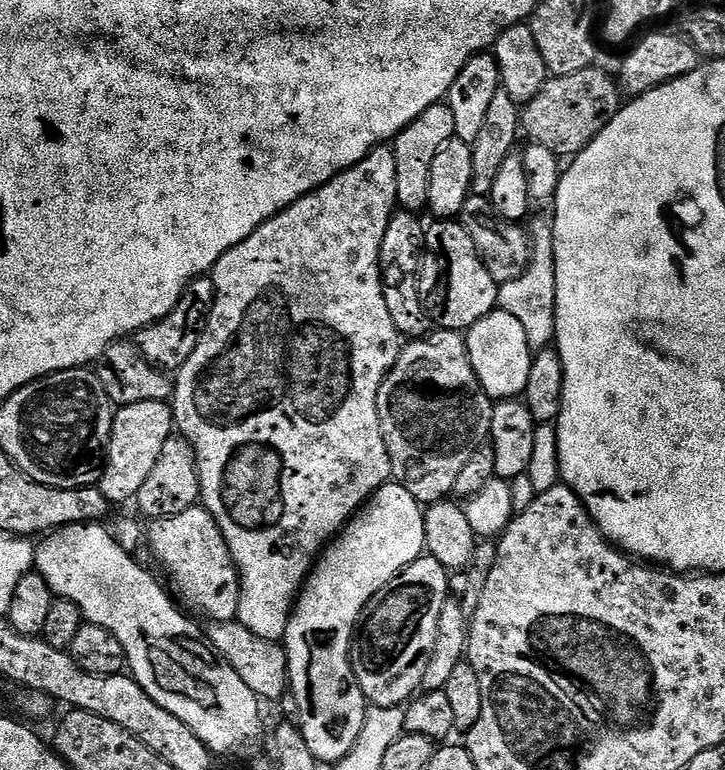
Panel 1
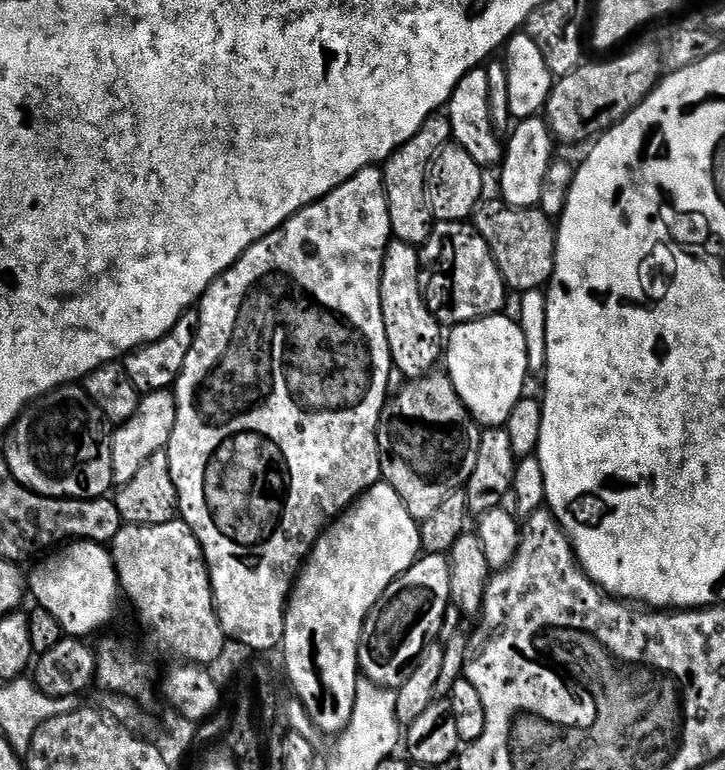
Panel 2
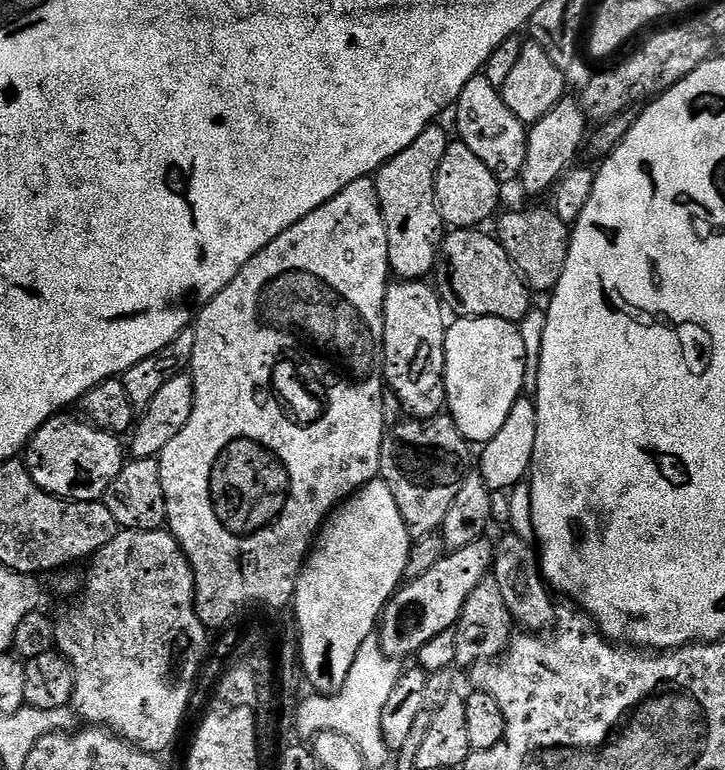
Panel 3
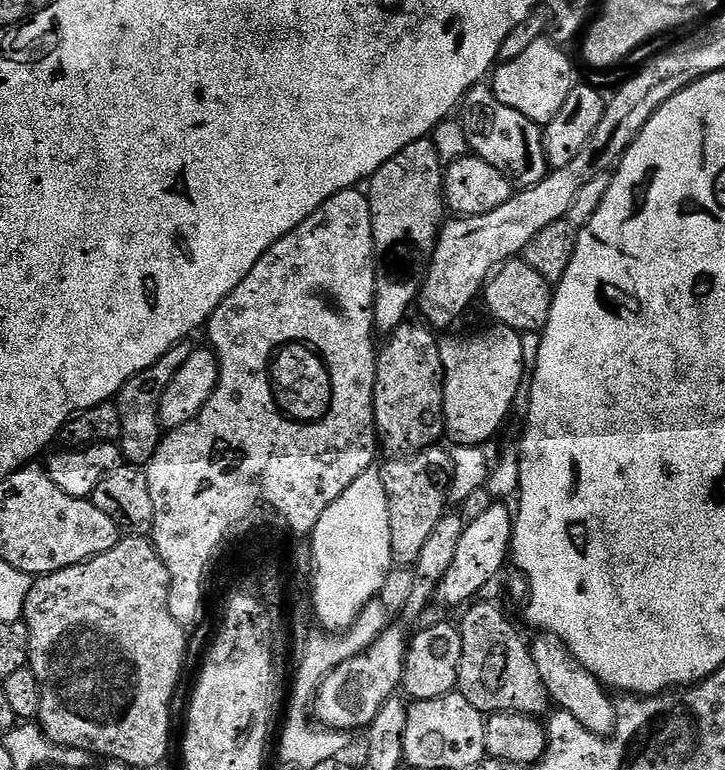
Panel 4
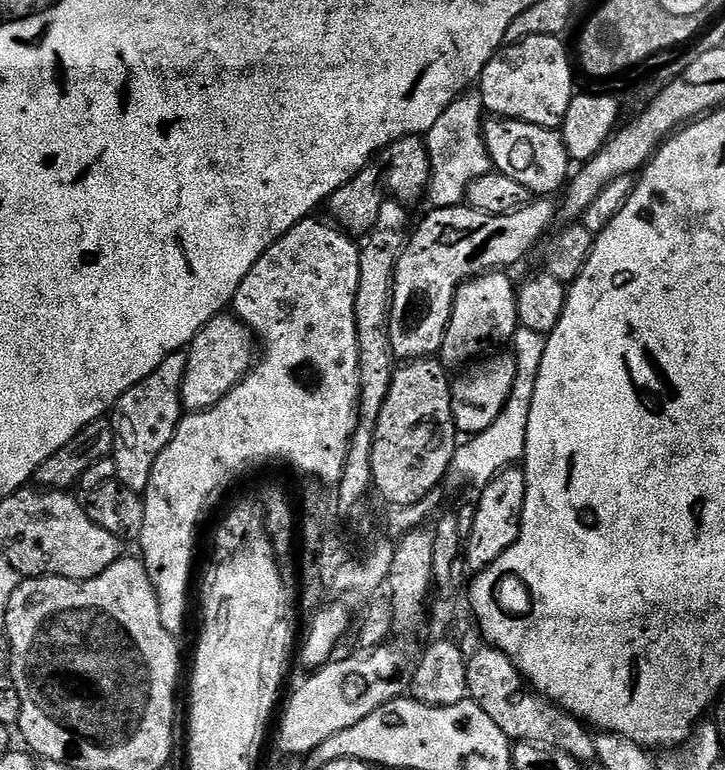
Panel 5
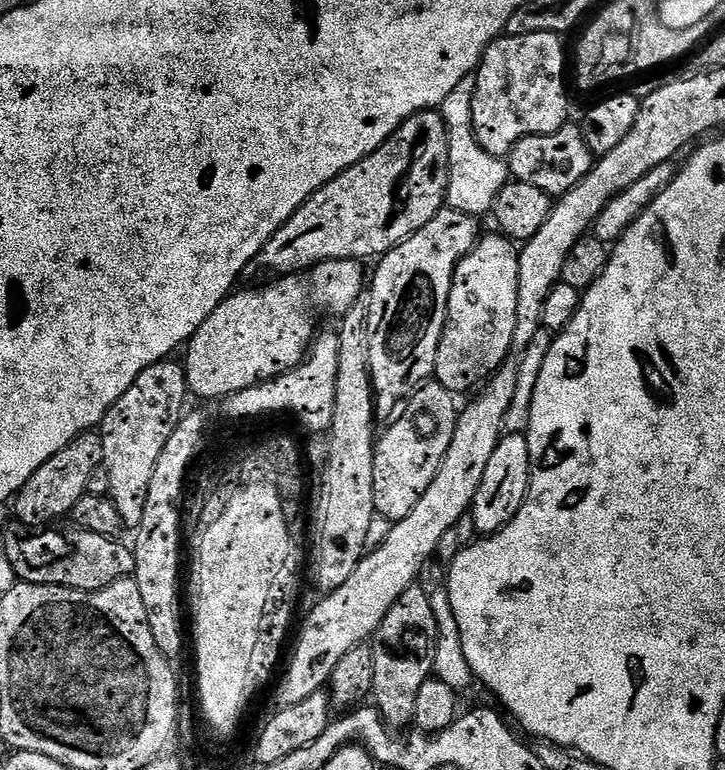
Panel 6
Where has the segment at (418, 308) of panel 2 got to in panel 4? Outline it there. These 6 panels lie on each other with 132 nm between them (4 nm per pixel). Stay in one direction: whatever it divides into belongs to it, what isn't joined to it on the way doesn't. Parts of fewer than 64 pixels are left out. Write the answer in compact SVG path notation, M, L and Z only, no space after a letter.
M405 322L395 329L386 348L377 355L375 418L377 433L390 440L391 446L402 449L409 436L418 440L443 437L444 427L444 363L441 361L439 339L437 335L423 323Z

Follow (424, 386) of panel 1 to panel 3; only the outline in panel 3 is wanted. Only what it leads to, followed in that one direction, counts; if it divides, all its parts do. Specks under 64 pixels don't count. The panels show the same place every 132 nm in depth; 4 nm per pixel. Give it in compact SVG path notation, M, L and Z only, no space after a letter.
M451 415L405 421L405 424L396 424L393 428L391 425L387 429L382 442L379 479L384 480L390 494L394 494L394 502L398 502L409 536L419 538L441 531L446 510L450 510L462 482L470 474L468 459L473 449Z

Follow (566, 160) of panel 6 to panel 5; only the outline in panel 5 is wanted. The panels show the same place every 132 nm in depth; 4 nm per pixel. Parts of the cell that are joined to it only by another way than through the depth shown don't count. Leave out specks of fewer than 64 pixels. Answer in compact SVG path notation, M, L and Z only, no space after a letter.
M502 118L494 123L496 124L492 130L493 133L490 132L485 135L485 144L495 171L506 174L508 178L512 178L516 182L522 182L528 188L529 193L539 194L544 198L551 197L553 195L551 192L557 191L556 193L559 193L567 185L570 179L570 171L568 172L570 159L559 131L534 126L521 120Z

